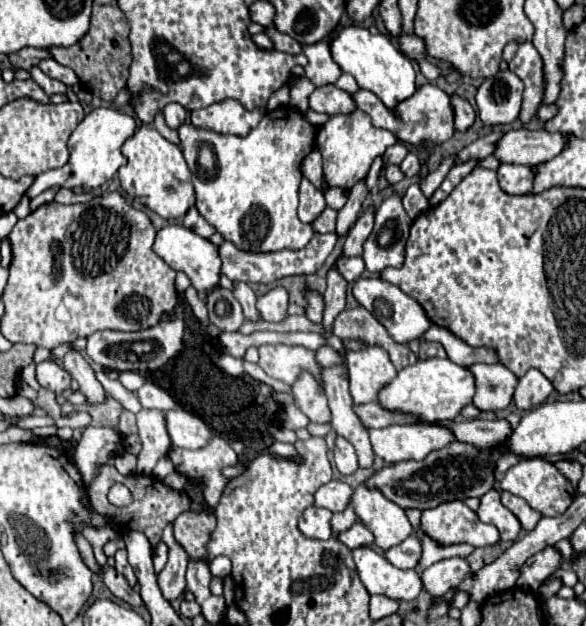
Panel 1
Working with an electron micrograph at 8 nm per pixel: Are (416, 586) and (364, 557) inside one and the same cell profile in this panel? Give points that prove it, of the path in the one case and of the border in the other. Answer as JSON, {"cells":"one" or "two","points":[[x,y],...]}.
{"cells":"one","points":[[416,585],[380,564]]}

